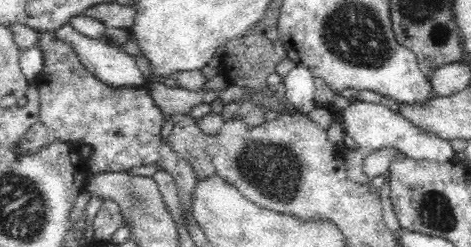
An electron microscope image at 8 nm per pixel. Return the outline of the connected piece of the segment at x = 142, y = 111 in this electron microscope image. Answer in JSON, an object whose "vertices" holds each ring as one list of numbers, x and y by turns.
{"vertices":[[51,31,39,33,37,45,39,45,39,49,43,53,43,61,45,61,43,71,39,73,39,77,35,81,35,85,39,87,39,93,41,93,41,117,29,129,29,133,17,141,17,153,19,155,41,153,51,143,65,141,73,147,93,145,95,157,93,157,93,161,89,161,89,169,93,175,95,173,129,173,133,167,157,165,159,169,169,171,175,177,177,193,183,197,185,203,189,203,189,209,191,209,191,199,193,199,197,175,195,175,193,167,181,155,177,155,177,151,173,151,169,147,169,141,163,139,161,131,163,131,167,117,161,111,161,107,157,107,155,99,149,93,149,87,147,85,145,87,125,87,125,91,119,91,119,87,107,87,95,75,91,75,89,69,85,69,83,63,79,61,77,53,69,45,61,43]]}

